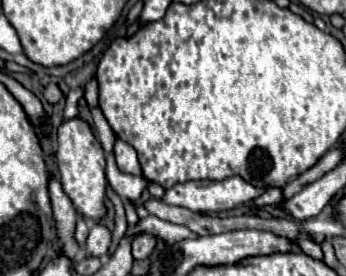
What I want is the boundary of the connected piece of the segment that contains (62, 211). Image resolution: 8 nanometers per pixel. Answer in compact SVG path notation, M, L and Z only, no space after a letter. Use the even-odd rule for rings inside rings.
M57 178L49 182L49 194L51 194L51 204L53 204L53 218L57 222L57 236L61 240L61 250L73 258L79 248L77 242L73 240L77 212L75 212L71 200L67 198L67 194L63 192L61 182Z

